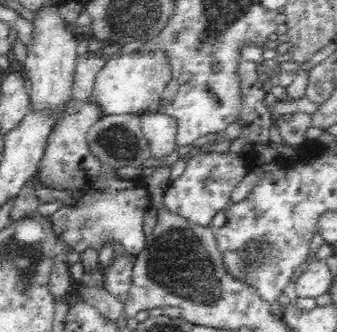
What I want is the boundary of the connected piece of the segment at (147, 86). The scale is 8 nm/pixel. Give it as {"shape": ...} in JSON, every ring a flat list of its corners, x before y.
{"shape":[[167,48,135,49,129,53,111,55,93,75,91,96,103,106,105,114,137,114,159,102,172,79,172,55]]}

